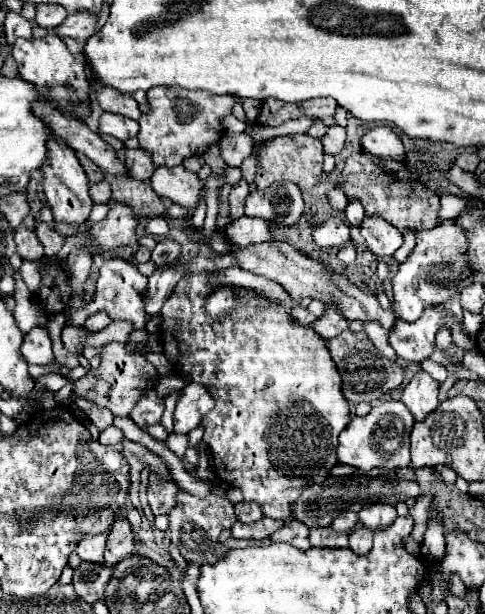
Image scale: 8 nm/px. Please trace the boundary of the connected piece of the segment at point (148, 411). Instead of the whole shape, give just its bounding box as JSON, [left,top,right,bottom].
[131,392,165,428]

